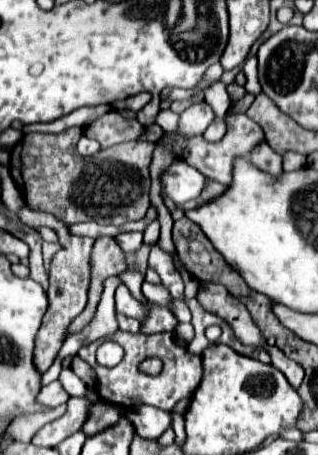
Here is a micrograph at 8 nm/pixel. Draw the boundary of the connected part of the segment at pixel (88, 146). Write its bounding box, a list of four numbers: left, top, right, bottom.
[77,136,99,156]

